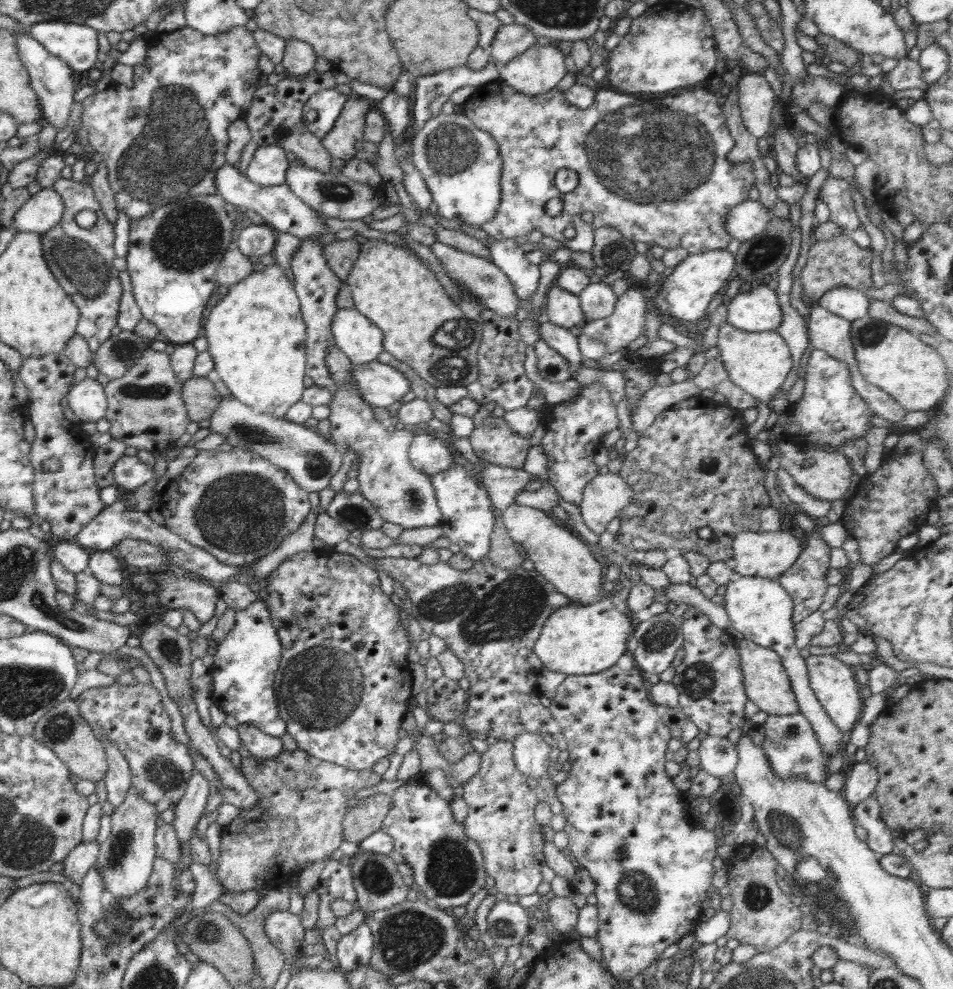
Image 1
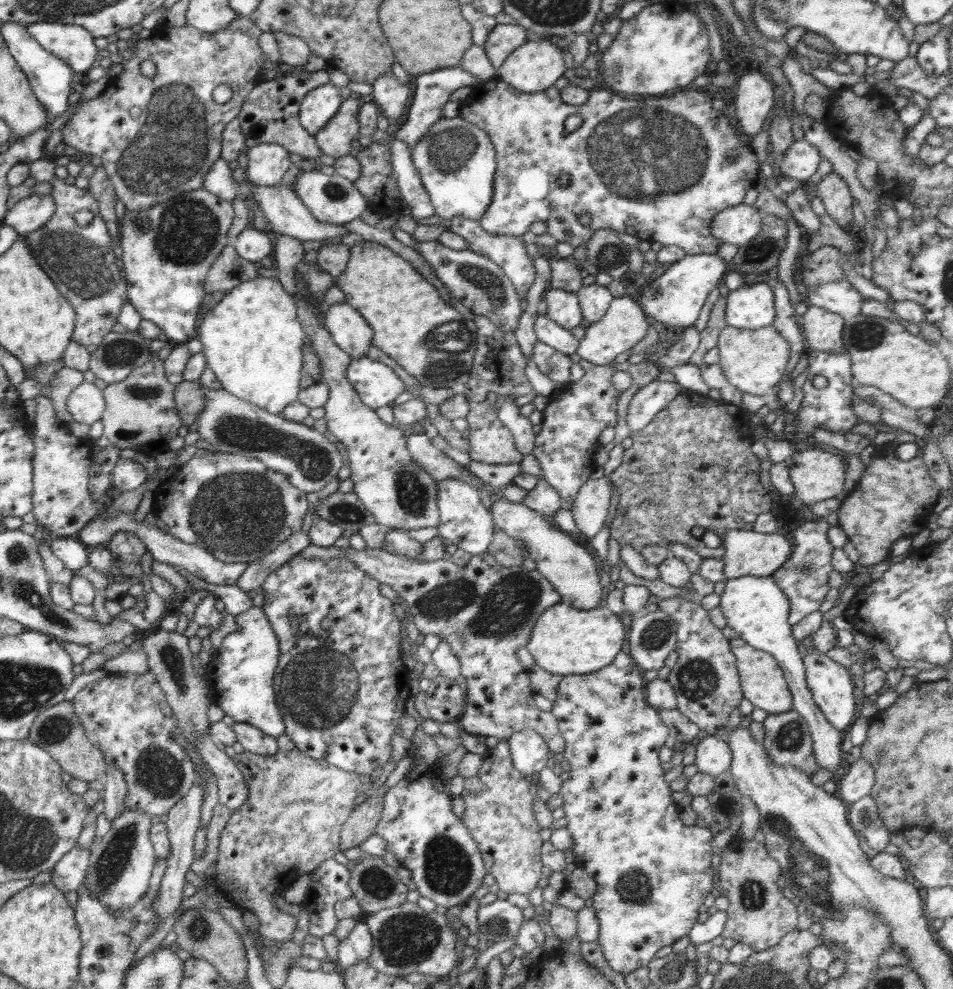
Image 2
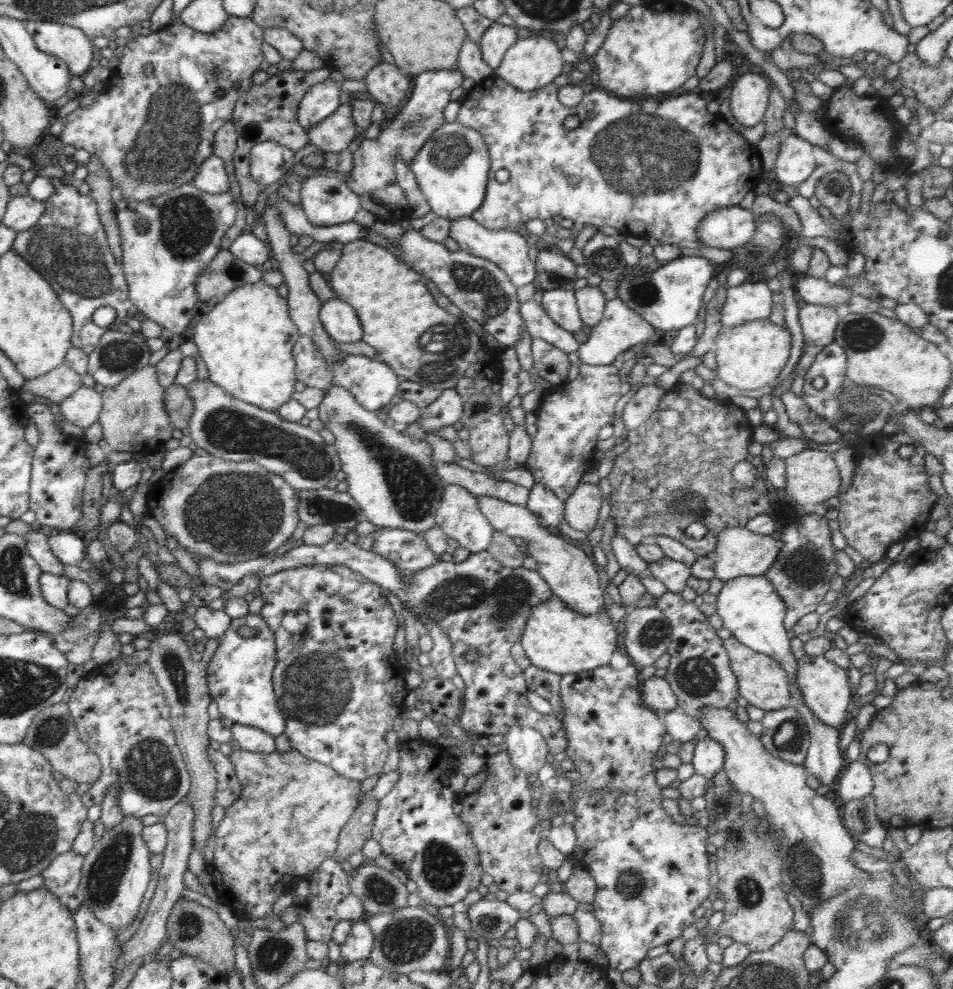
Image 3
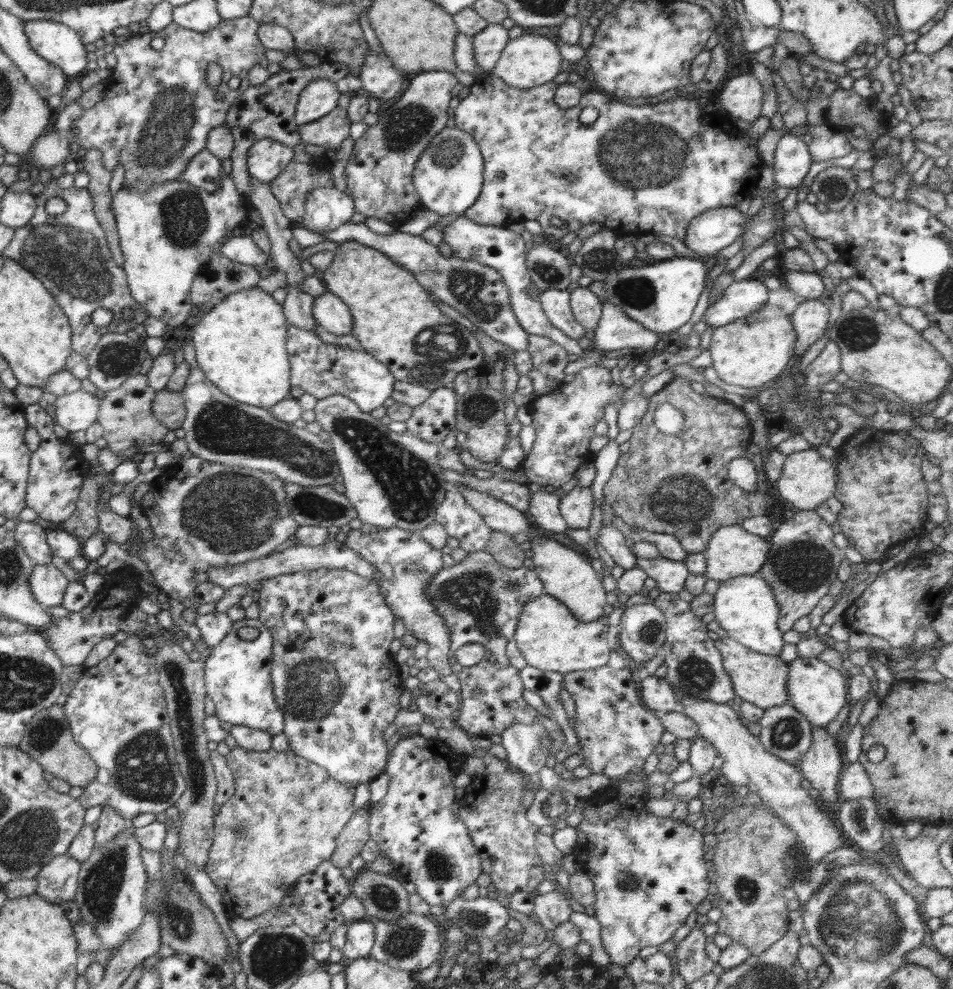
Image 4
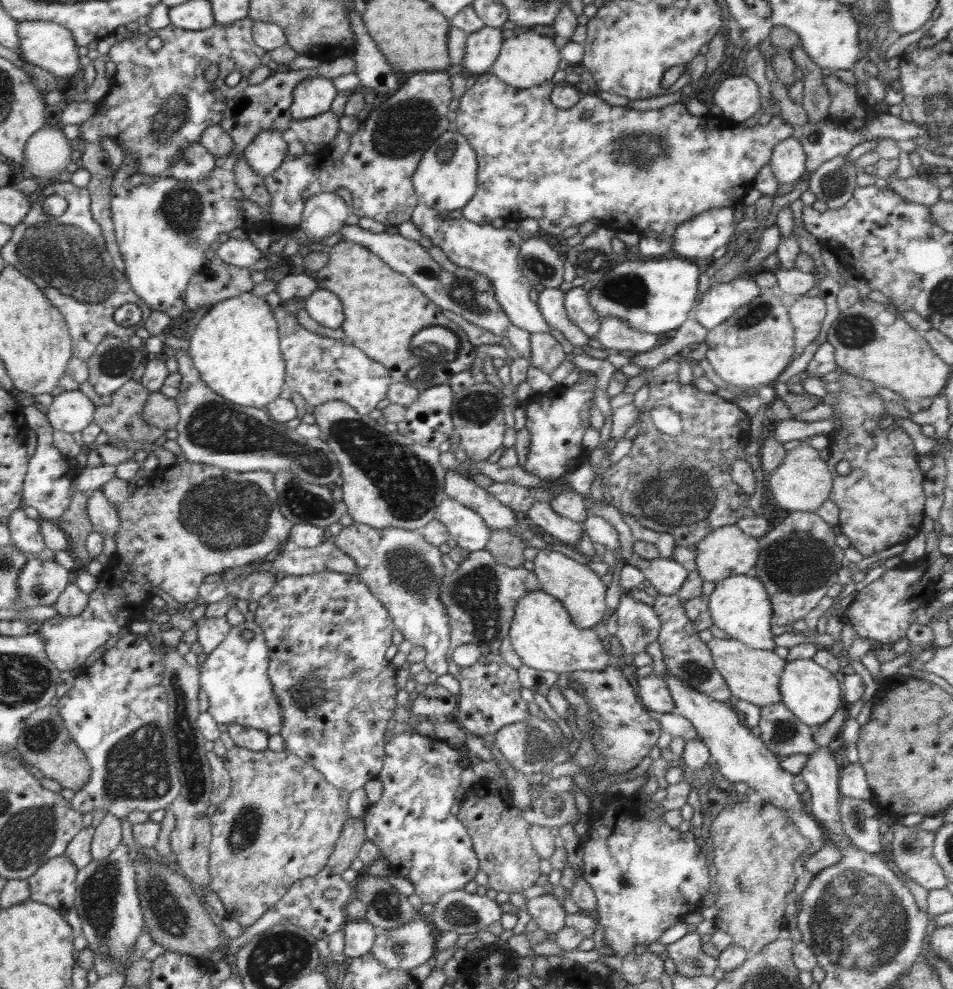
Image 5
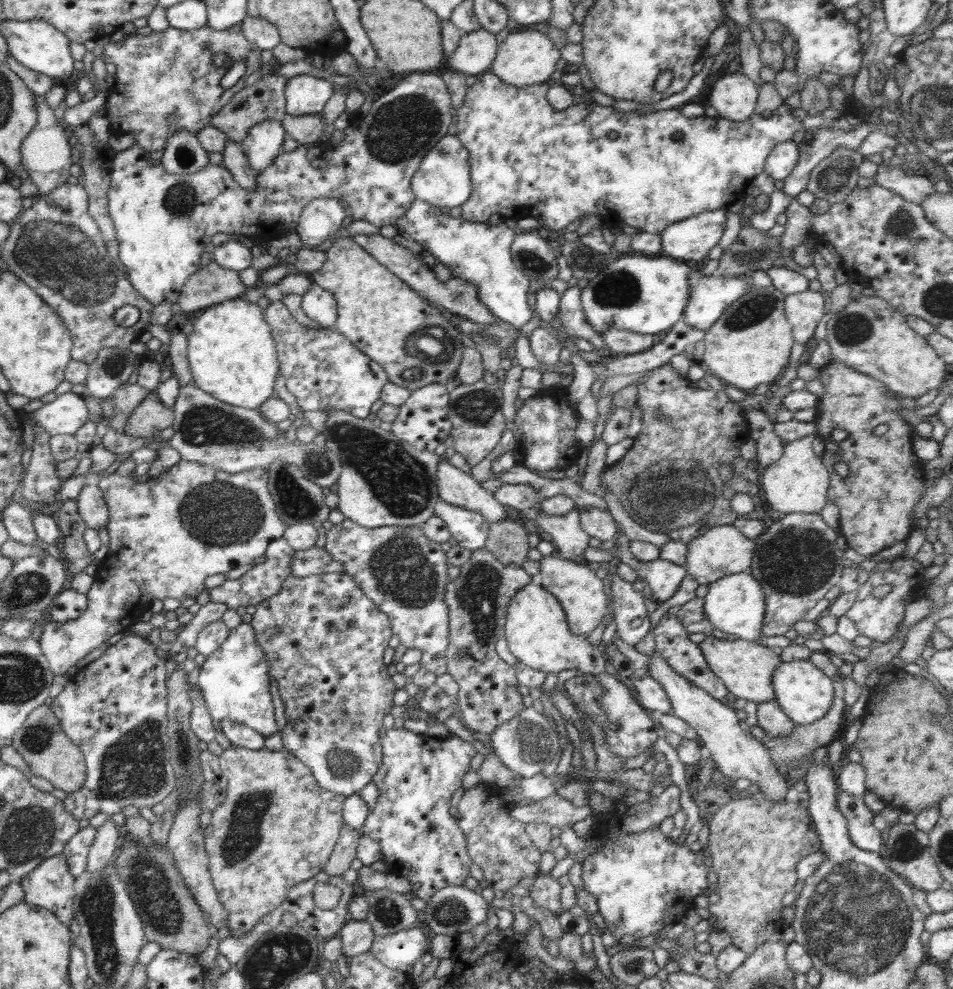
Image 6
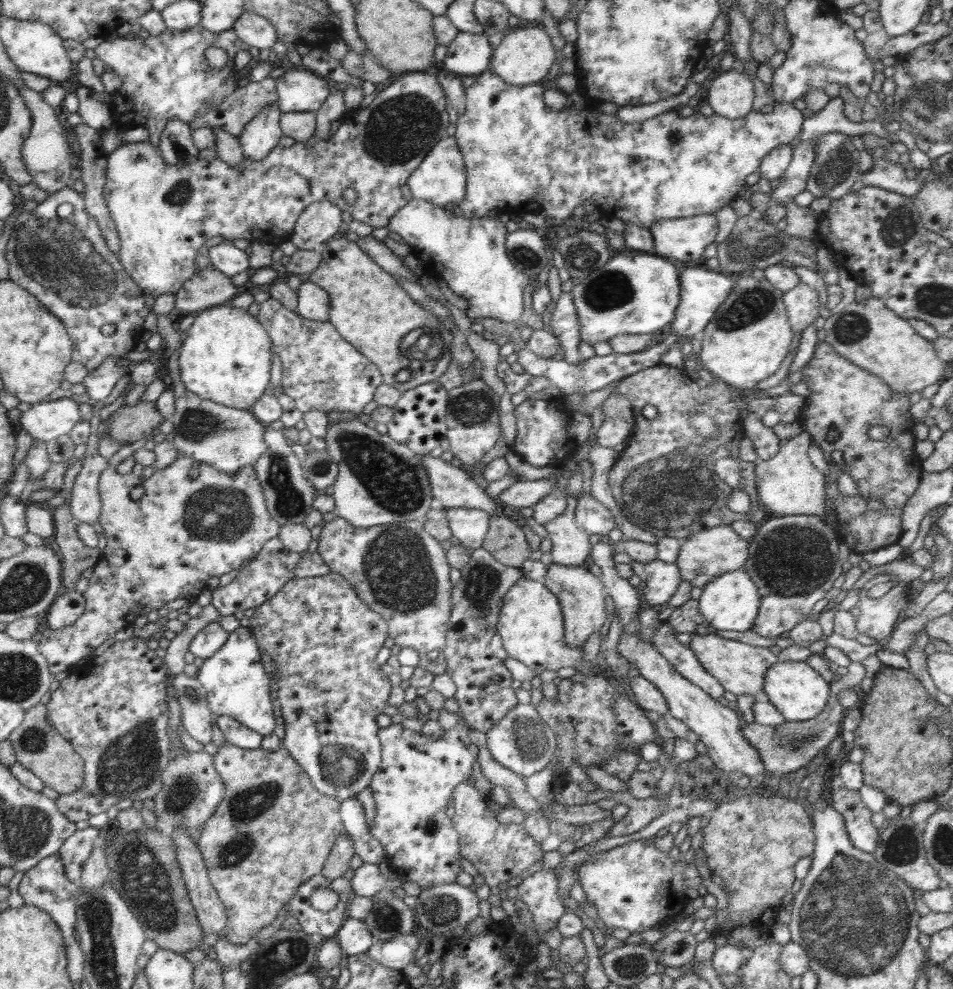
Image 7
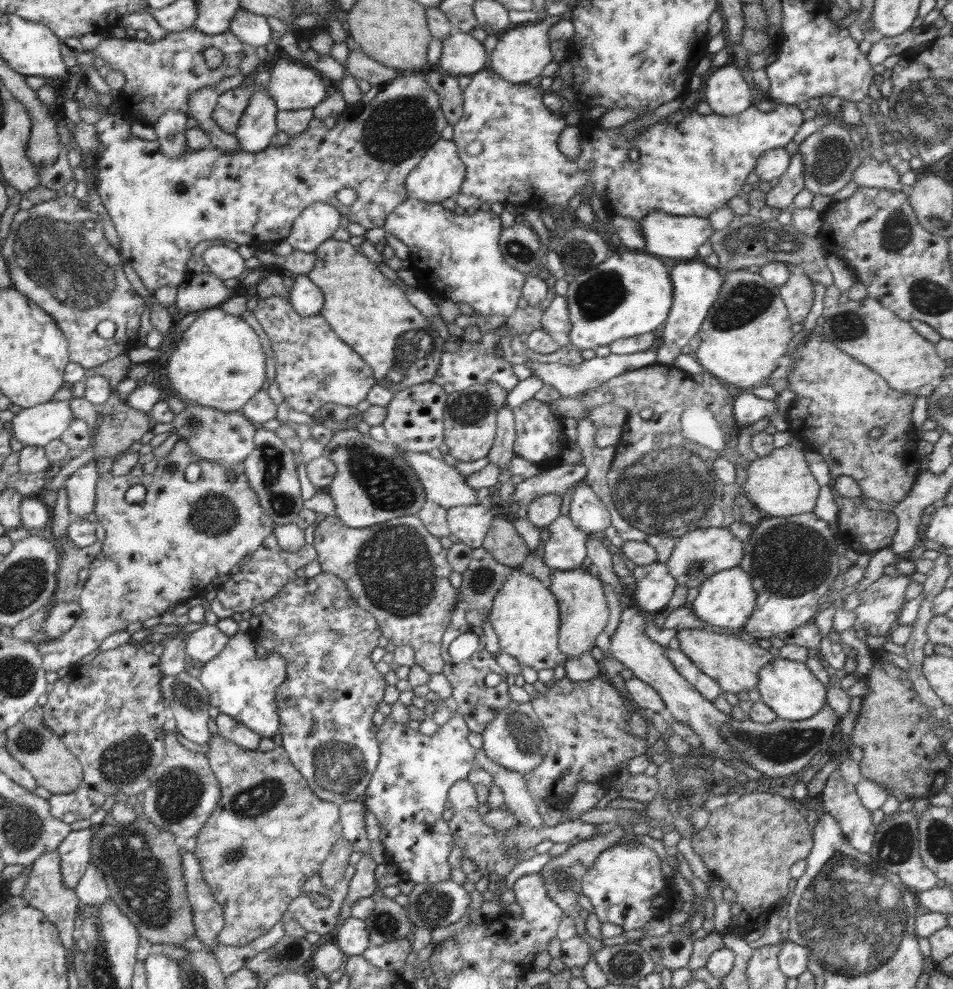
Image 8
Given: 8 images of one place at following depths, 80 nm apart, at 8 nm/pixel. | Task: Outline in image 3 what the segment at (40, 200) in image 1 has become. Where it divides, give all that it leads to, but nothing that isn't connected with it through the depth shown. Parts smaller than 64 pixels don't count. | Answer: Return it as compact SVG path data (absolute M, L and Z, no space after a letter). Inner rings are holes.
M30 195L14 196L8 202L2 223L16 232L22 232L38 224L40 216L44 214L46 214L44 202L38 202Z

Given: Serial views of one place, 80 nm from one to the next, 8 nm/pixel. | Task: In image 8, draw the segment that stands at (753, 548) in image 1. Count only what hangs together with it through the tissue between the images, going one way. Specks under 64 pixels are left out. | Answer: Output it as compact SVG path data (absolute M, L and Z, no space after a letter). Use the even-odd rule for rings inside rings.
M726 526L699 528L677 537L666 566L670 576L676 579L678 585L688 588L699 587L704 580L714 573L739 566L744 556L744 543L734 536Z

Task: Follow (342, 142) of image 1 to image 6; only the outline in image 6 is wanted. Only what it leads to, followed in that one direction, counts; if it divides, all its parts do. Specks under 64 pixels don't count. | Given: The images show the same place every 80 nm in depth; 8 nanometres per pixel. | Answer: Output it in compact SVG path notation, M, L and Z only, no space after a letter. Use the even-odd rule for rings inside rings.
M322 113L302 116L292 116L287 114L281 120L281 125L294 140L306 147L315 144L320 138L322 130L324 130L322 117Z

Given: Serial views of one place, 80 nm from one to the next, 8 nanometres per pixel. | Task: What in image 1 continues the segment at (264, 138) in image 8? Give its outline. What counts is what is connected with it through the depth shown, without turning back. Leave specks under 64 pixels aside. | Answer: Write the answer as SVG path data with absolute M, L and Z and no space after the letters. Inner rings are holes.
M277 144L260 145L246 168L245 176L251 182L261 186L280 186L286 183L286 171L291 163L286 159L285 149Z

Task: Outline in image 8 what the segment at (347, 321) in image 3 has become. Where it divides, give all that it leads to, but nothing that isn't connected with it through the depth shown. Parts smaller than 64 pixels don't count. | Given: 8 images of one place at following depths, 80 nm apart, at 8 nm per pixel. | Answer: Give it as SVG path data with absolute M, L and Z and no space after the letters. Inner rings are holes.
M297 275L289 292L289 301L300 316L320 316L324 295L307 275Z

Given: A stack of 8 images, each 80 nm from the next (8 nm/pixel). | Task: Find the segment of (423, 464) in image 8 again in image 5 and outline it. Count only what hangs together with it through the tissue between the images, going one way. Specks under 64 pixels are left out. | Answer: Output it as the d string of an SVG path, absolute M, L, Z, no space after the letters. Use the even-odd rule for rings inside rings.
M448 469L445 474L444 492L448 497L474 509L493 529L509 529L517 524L516 511L498 502L486 489L478 486L469 476Z

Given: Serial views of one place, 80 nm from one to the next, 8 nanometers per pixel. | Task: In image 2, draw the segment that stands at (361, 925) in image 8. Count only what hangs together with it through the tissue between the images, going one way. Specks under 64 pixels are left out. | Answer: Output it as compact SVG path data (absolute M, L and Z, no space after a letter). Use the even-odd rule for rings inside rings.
M364 921L356 923L350 935L338 945L337 964L341 971L366 961L372 952L372 940L368 925Z

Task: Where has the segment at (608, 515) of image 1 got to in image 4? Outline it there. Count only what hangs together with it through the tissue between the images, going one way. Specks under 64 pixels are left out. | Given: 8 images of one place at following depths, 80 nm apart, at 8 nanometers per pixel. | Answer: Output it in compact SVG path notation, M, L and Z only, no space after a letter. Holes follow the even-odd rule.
M577 485L560 499L560 514L570 528L588 529L592 510L594 510L594 497L589 486Z

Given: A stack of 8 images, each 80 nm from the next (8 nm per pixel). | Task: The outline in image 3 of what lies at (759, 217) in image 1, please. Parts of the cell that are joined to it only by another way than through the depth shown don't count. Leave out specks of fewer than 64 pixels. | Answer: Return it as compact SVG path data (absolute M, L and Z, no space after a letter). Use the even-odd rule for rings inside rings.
M738 205L710 212L697 226L698 239L710 248L738 248L754 237L757 217Z

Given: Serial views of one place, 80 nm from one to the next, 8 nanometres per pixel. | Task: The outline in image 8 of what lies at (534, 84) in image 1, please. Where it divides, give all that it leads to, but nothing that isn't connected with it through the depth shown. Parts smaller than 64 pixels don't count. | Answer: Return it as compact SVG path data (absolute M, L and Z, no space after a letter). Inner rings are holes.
M548 16L543 20L514 25L498 36L496 47L488 60L488 68L497 72L511 83L536 83L541 78L544 66L552 62L548 29L554 19Z

